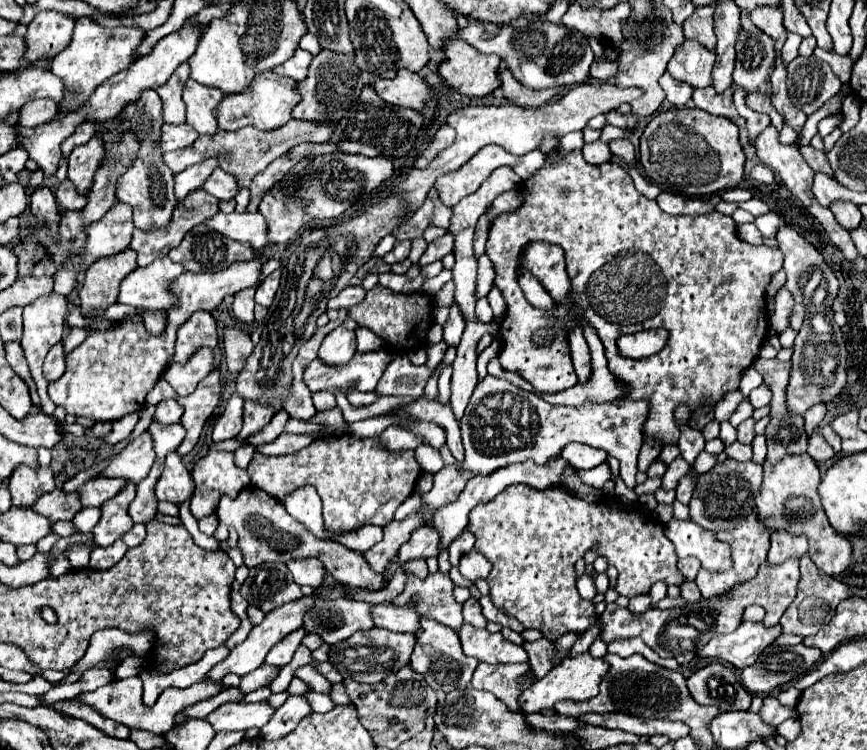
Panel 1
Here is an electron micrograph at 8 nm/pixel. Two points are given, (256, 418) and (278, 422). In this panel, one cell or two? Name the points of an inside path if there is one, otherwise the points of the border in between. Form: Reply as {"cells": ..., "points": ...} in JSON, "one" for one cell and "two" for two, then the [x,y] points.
{"cells":"two","points":[[244,441],[247,437],[264,429],[264,426],[271,422],[276,410]]}

